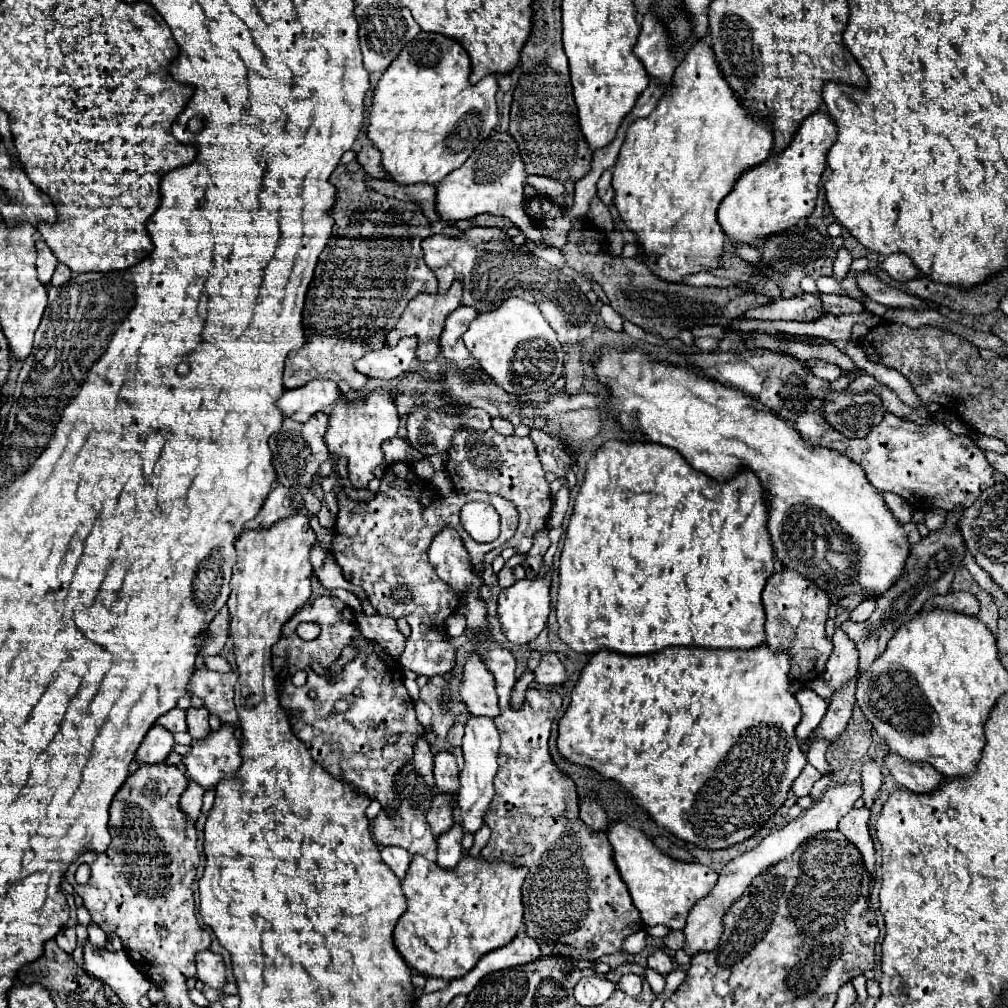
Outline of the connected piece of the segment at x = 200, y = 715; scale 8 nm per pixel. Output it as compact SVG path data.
M206 708L188 710L188 734L194 740L204 740L212 732L210 724L208 724L208 716L210 716L210 712Z

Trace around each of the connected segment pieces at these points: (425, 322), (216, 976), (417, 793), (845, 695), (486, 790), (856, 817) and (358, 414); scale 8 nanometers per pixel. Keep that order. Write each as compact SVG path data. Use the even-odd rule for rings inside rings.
M454 281L446 294L418 294L418 296L414 296L408 302L406 310L402 312L398 324L388 332L386 344L394 346L404 336L418 336L418 360L428 362L428 360L438 358L438 354L442 352L442 350L438 350L438 338L444 330L448 314L460 306L460 300L462 300L462 284L459 281Z
M204 950L196 954L196 966L198 966L198 980L208 984L214 990L222 990L226 986L226 966L222 956Z
M414 770L404 776L404 782L398 786L398 790L400 790L400 806L382 810L376 816L376 820L372 822L374 840L382 846L390 846L390 844L402 846L410 854L422 854L430 862L436 862L436 838L434 838L434 834L430 834L430 824L426 822L426 810L430 810L430 802L438 794L438 790L422 786L422 782L418 782L418 774L414 774Z
M850 680L840 692L834 692L826 716L822 718L822 722L818 724L818 728L810 734L810 738L804 740L802 746L800 746L800 750L804 754L808 754L810 744L814 740L824 738L828 742L834 742L834 738L838 738L838 734L842 734L842 730L846 728L846 722L850 720L850 714L854 710L854 704L856 704L854 692L856 692L856 682L854 680Z
M470 718L466 724L464 740L462 740L462 752L464 752L464 768L460 772L460 790L458 790L458 806L462 810L462 826L464 832L476 832L482 822L484 814L488 810L488 804L492 802L494 796L494 774L498 770L498 730L494 726L492 718Z
M852 808L838 824L838 830L846 836L848 842L852 842L858 852L862 854L864 866L870 872L872 880L876 878L876 870L874 870L874 844L868 832L868 818L870 812L868 808Z
M376 388L370 392L366 406L352 408L346 400L340 400L330 412L330 426L326 432L326 446L334 462L344 458L348 464L348 480L358 490L368 490L368 482L374 480L374 470L386 470L386 460L382 452L382 442L394 438L398 432L398 410L392 400L392 392L388 388Z

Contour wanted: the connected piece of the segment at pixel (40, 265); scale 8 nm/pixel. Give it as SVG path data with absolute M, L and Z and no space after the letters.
M38 238L38 242L36 242L36 256L38 256L38 260L36 260L38 278L46 284L46 282L50 282L50 278L52 278L52 274L54 274L54 270L56 270L58 260L56 260L54 252L50 250L50 246L48 246L44 240L40 240L40 238Z

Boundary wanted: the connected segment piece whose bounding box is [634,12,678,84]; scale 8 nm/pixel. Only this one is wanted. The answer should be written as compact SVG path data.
M654 14L644 16L640 24L640 36L634 46L634 56L644 64L650 78L660 80L662 84L668 84L672 80L674 68L678 64L678 58L670 54L670 44L666 38L666 32L662 30L662 24L658 24Z

